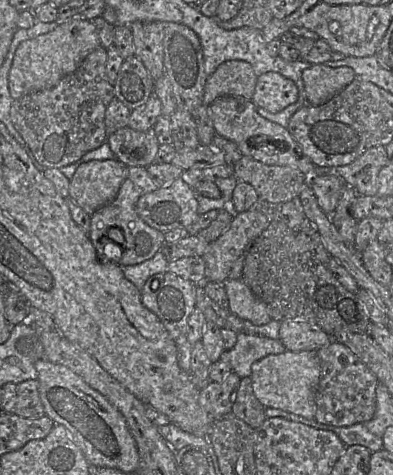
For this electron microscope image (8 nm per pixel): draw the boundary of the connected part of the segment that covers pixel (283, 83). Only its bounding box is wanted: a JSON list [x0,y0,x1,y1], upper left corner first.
[251,72,299,113]

